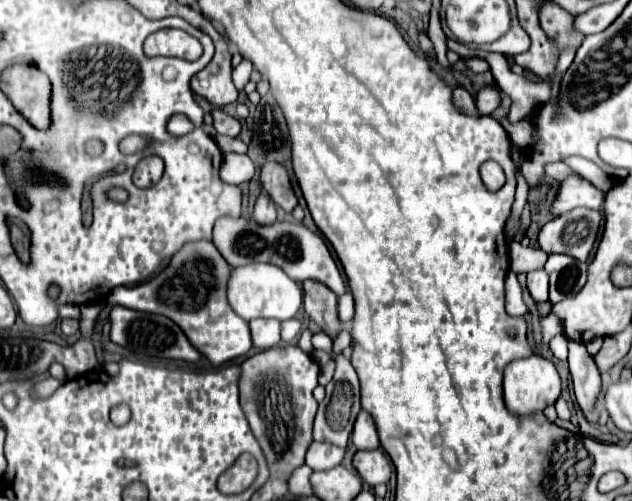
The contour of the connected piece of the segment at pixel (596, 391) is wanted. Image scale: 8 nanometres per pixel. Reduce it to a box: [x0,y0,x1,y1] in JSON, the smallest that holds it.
[568,341,602,413]

